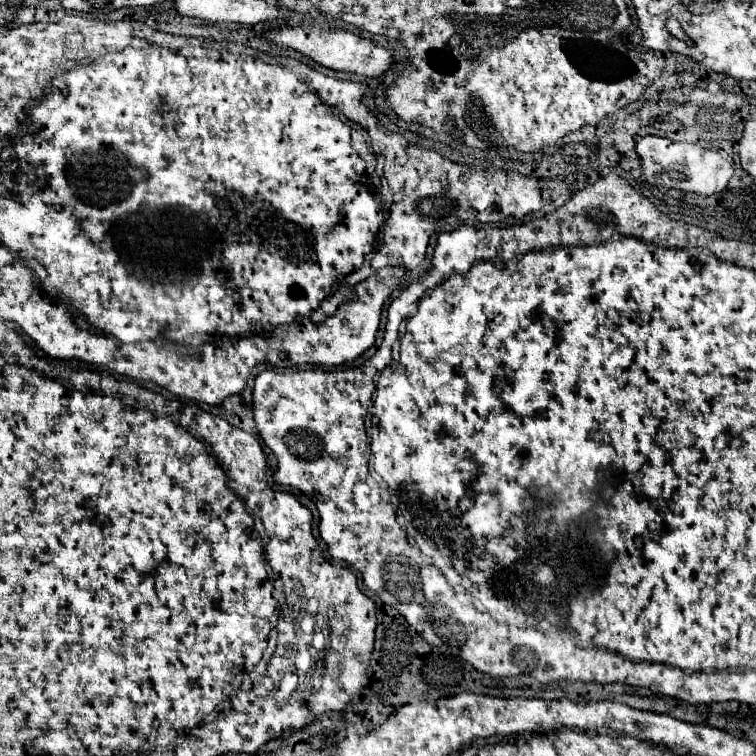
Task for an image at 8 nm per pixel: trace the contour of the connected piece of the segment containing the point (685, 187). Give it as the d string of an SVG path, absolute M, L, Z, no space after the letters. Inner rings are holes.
M642 137L636 143L636 153L640 155L644 181L650 185L664 185L680 191L692 191L698 195L714 195L726 189L734 169L728 159L724 159L716 151L702 149L692 143L670 141L666 137Z

